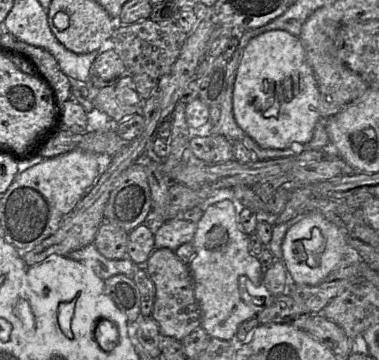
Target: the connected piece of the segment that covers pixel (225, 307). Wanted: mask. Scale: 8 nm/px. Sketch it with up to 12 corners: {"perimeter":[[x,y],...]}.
{"perimeter":[[231,200],[204,210],[188,267],[210,338],[268,306]]}

